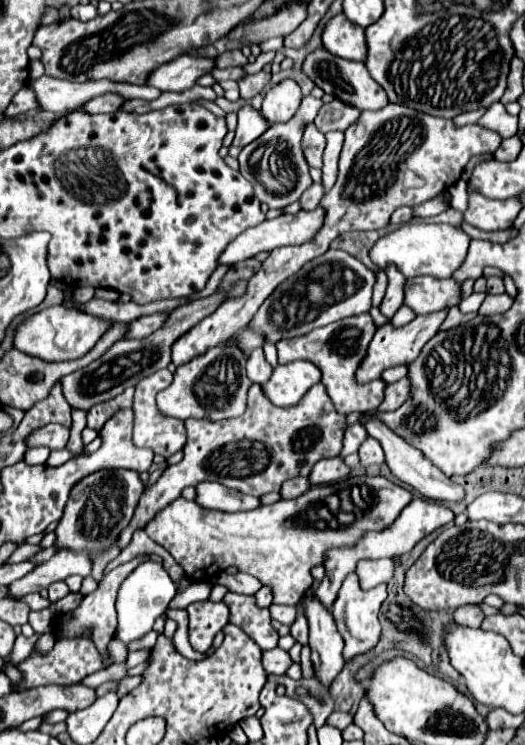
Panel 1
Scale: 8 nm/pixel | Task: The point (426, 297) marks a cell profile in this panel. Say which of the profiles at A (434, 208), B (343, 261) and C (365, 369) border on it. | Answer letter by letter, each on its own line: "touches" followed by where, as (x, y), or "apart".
A: apart
B: apart
C: touches (432, 312)

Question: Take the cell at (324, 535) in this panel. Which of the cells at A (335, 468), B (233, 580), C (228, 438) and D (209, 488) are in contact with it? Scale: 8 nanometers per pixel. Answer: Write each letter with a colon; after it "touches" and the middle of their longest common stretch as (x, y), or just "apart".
A: touches (332, 482)
B: touches (252, 575)
C: touches (161, 510)
D: touches (223, 510)

